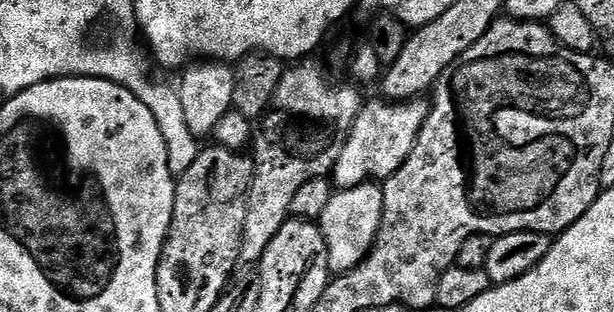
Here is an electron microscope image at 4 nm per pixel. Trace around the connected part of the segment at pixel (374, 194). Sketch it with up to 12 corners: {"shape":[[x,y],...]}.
{"shape":[[337,189],[318,220],[333,275],[372,250],[383,189]]}

